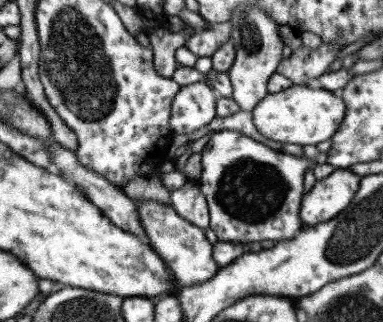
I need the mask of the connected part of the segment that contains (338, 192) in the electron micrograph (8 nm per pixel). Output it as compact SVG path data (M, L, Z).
M348 169L335 170L327 175L325 180L315 182L311 189L301 196L299 208L299 220L301 220L301 227L307 228L327 222L331 218L337 216L338 212L345 209L355 195L359 186L360 177Z

